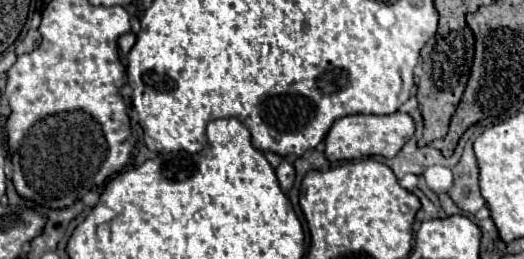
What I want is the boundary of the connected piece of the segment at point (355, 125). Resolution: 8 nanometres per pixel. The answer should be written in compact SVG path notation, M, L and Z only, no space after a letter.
M395 112L389 116L365 116L365 114L353 114L343 116L333 122L325 136L325 158L329 162L341 162L341 160L361 160L365 156L395 156L403 144L415 134L415 122L411 116Z

